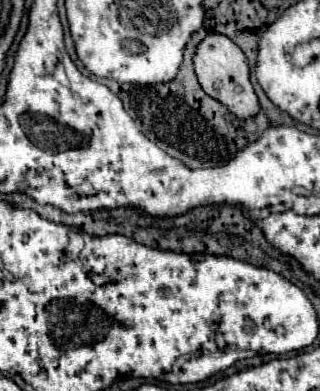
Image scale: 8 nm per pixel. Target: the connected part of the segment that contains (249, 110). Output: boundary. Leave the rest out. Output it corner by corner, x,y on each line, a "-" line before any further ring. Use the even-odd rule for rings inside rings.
213,32
197,46
195,72
197,72
199,84
203,86
203,90
211,98
225,104
231,114
235,114
241,120
257,116
259,100
257,100
257,94
253,90
253,86
251,86
251,80
249,80
247,58
245,58
243,50
235,42
231,42
227,36
221,36
221,34

